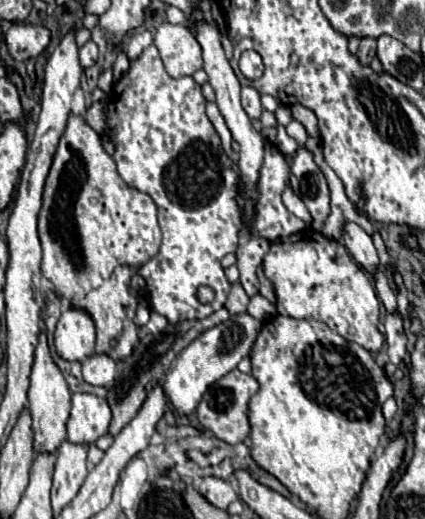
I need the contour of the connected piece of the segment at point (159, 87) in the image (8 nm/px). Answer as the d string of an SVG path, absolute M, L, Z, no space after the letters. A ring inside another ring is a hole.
M150 45L148 49L144 49L142 55L140 55L136 61L132 61L128 73L116 83L116 87L114 87L112 95L110 95L110 105L108 105L108 119L106 119L106 123L108 123L108 135L110 135L112 143L116 145L116 153L114 153L112 157L114 157L116 165L118 165L118 173L120 173L122 181L124 181L128 187L148 193L148 195L152 197L152 201L156 203L156 207L158 207L158 223L160 223L160 229L162 229L162 245L160 245L158 255L152 257L150 261L146 261L146 263L138 269L138 273L140 273L140 275L144 277L144 281L146 281L150 309L156 311L156 313L160 313L160 315L164 315L164 317L168 319L168 323L178 323L178 321L184 321L184 319L204 319L204 317L208 317L210 313L218 311L218 309L224 305L224 301L226 301L228 293L230 293L230 283L228 283L228 279L226 279L226 275L224 275L224 269L222 269L222 265L220 265L220 259L222 259L226 253L236 251L236 247L238 247L238 233L240 233L240 229L242 229L240 207L238 207L238 203L236 203L236 195L238 195L238 165L236 165L234 161L230 161L228 155L224 153L222 143L220 143L220 137L218 137L218 133L214 131L214 127L212 127L210 119L206 117L204 109L206 109L206 99L204 99L204 95L202 95L202 91L200 91L200 85L198 85L192 77L172 79L172 77L166 73L166 69L164 69L164 65L162 65L162 59L160 59L160 55L158 55L158 49L156 49L154 45ZM200 287L210 287L210 289L214 291L214 301L212 301L212 303L206 303L206 305L204 305L204 303L198 301L196 293L198 293Z

